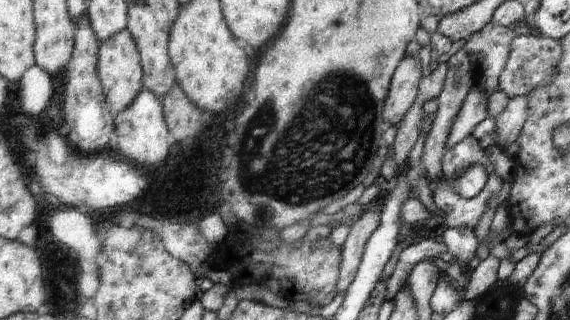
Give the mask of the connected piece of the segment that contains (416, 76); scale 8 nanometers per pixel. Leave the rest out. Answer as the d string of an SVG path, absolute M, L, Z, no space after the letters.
M404 56L397 63L390 79L387 95L381 110L384 124L397 125L417 95L420 80L419 56Z

